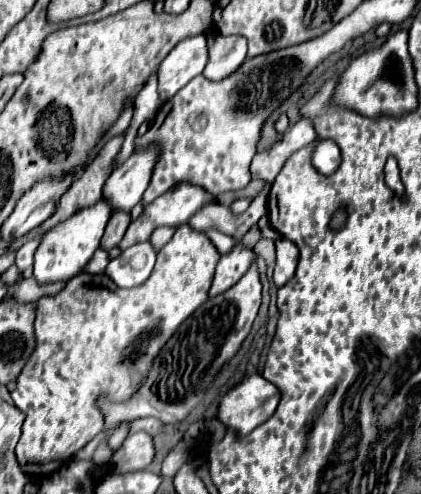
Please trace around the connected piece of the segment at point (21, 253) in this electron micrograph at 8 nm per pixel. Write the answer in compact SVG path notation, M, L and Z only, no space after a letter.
M31 240L31 242L25 242L25 244L17 250L15 266L17 266L21 272L25 272L27 268L33 266L33 254L35 254L35 250L37 250L37 244L39 244L39 240Z

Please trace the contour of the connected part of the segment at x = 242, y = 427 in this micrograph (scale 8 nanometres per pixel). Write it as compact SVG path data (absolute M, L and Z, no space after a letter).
M261 374L245 376L222 398L218 419L233 428L239 436L245 436L269 420L269 416L273 416L279 400L279 388L265 380Z

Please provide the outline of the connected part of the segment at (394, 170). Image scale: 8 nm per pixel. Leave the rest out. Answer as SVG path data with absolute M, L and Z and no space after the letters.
M387 160L387 166L385 166L385 182L387 186L397 194L397 196L403 196L403 184L399 180L399 168L397 168L397 162L395 160Z

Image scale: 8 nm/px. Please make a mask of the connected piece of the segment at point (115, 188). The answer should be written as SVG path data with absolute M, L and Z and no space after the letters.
M151 144L145 150L135 150L123 164L119 164L105 182L103 196L117 210L131 212L131 208L141 200L147 184L151 180L151 172L155 168L159 156L159 146Z

